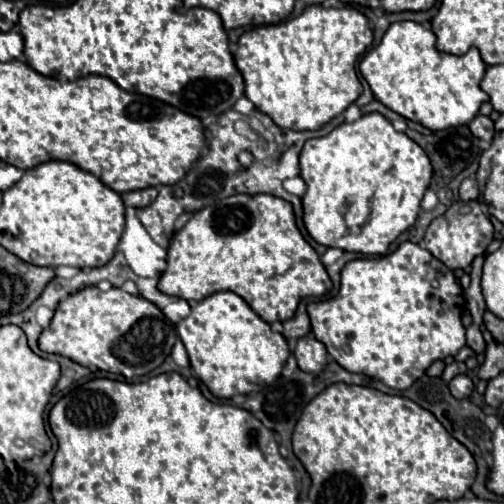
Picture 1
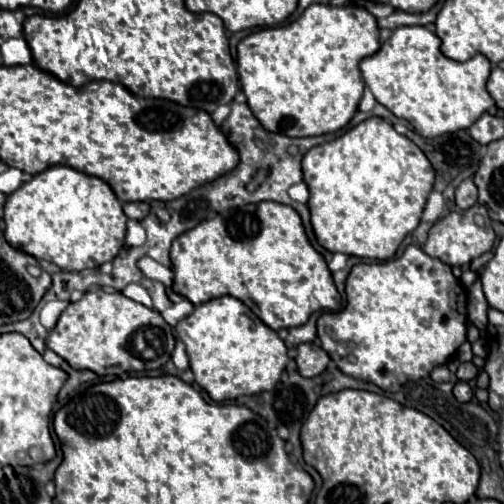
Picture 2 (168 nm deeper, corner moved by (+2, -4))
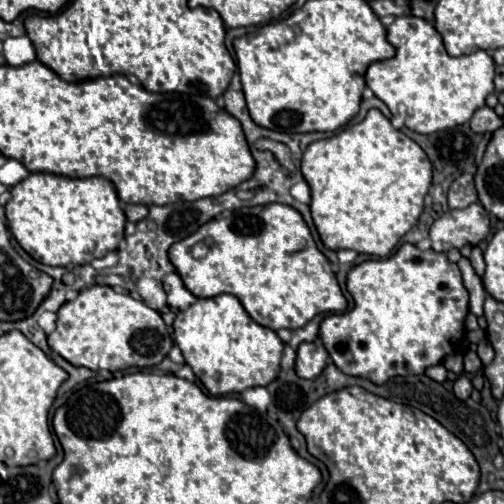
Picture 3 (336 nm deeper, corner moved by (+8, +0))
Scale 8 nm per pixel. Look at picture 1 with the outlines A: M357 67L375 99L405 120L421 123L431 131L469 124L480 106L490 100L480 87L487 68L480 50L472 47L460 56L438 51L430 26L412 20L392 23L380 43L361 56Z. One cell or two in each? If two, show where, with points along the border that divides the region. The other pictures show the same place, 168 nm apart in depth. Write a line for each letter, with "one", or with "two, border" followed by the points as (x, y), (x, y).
A: one

